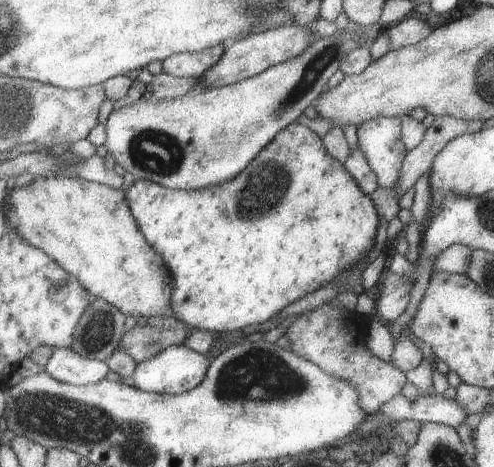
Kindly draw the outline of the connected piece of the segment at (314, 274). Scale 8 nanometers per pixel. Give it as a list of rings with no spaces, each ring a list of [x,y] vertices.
[[[292,122],[236,177],[197,190],[177,190],[135,179],[125,190],[146,241],[164,259],[173,279],[173,315],[190,328],[221,334],[272,320],[289,303],[315,292],[373,249],[379,215],[350,172],[334,159],[322,138]]]

